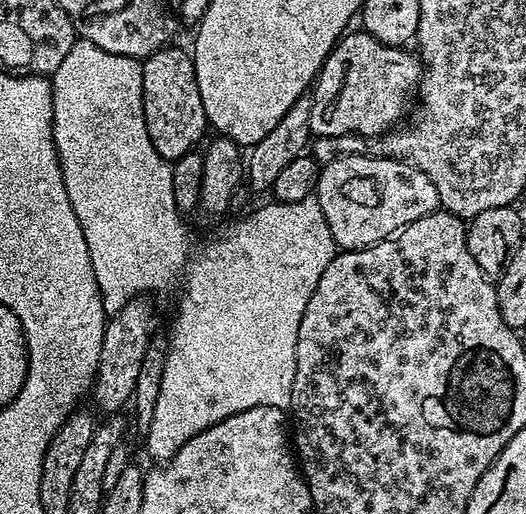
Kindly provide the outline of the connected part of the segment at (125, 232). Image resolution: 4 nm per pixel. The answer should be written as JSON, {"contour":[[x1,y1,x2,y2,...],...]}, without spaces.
{"contour":[[83,38,77,39,70,46,70,54,62,58,62,66,51,73,52,86,52,133,56,143,56,153,60,159,62,178,66,186,66,194,70,194,70,206,77,215,79,225,83,228,87,249,90,251,91,265,94,266,95,281,98,282,100,299,107,315,116,315,128,303,135,301,140,294,168,290,180,282,180,298,176,314,170,328,170,338,166,343,162,385,159,386,159,396,155,403,154,417,151,426,146,430,146,444,149,452,157,461,167,462,186,441,197,436,202,430,222,422,239,412,245,412,258,406,274,406,284,410,291,405,294,374,296,373,296,347,298,346,298,326,302,322,302,314,306,310,306,302,314,294,314,286,318,286,318,278,326,266,330,266,332,257,337,255,338,249,332,240,330,226,322,214,322,206,316,201,315,195,301,196,291,202,272,202,265,208,249,214,245,220,240,220,232,228,229,236,221,240,212,240,205,247,194,249,187,226,180,220,181,213,176,211,174,202,174,186,172,185,172,164,163,160,154,150,154,142,150,142,150,134,146,130,144,117,144,103,142,102,142,70,143,63,134,57,114,54,109,50,102,50,94,46,94,42]]}

